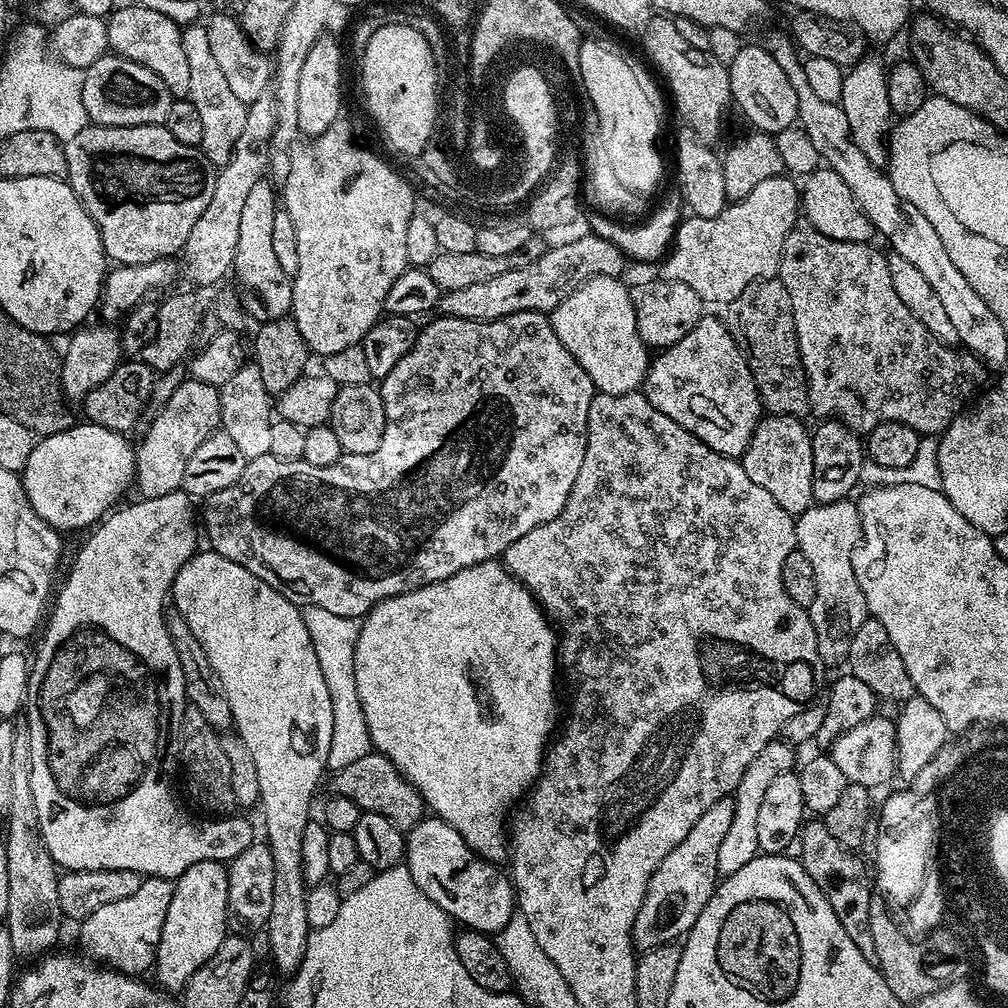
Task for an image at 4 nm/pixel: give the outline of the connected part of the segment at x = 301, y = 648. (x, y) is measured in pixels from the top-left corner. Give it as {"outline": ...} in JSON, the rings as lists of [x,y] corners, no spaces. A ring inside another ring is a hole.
{"outline":[[[200,550],[188,559],[186,566],[182,566],[182,570],[178,570],[178,574],[174,578],[170,600],[171,603],[176,603],[173,604],[175,611],[180,613],[186,626],[190,626],[190,630],[194,630],[194,638],[198,638],[198,642],[202,642],[202,650],[206,650],[206,658],[210,658],[210,666],[216,675],[217,685],[226,694],[226,702],[230,702],[235,735],[240,736],[242,742],[246,742],[246,747],[250,750],[250,758],[254,758],[255,769],[258,770],[258,790],[260,791],[258,804],[260,808],[264,807],[264,828],[268,831],[266,843],[274,858],[274,899],[270,905],[270,918],[266,929],[270,938],[268,956],[270,960],[276,963],[277,969],[275,968],[275,971],[277,973],[280,971],[291,974],[298,970],[298,966],[306,954],[306,942],[310,931],[306,920],[306,898],[309,889],[304,883],[304,875],[300,869],[302,864],[302,828],[308,825],[310,819],[308,811],[312,808],[312,795],[315,794],[320,779],[323,776],[325,779],[326,776],[330,752],[330,734],[332,733],[332,707],[330,706],[329,691],[326,690],[326,682],[322,678],[322,670],[318,670],[318,656],[314,654],[309,631],[306,630],[303,611],[297,605],[291,604],[285,596],[278,594],[278,590],[266,586],[266,582],[262,582],[262,578],[254,578],[254,574],[250,574],[250,570],[238,566],[238,562],[230,562],[230,558],[222,558],[222,554],[217,552]]]}

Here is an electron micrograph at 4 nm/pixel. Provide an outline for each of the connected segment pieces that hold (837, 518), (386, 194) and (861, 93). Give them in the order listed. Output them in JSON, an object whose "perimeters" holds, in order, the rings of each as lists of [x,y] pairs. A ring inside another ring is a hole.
{"perimeters":[[[[851,499],[830,502],[829,504],[813,503],[812,507],[795,517],[796,546],[799,552],[810,558],[810,566],[814,569],[814,602],[808,607],[808,617],[814,626],[814,634],[818,638],[818,654],[825,665],[843,665],[850,654],[850,644],[854,634],[869,617],[866,598],[862,594],[862,586],[858,586],[858,578],[854,574],[852,555],[860,542],[860,510]]],[[[344,122],[332,124],[321,136],[303,142],[293,147],[290,174],[282,181],[282,206],[290,214],[298,238],[298,270],[291,277],[290,318],[308,344],[309,353],[317,352],[317,357],[323,358],[360,344],[379,322],[394,278],[410,266],[406,258],[406,226],[410,226],[414,209],[411,186],[386,161],[359,148]]],[[[871,58],[859,60],[845,71],[842,98],[839,103],[840,109],[846,114],[846,122],[850,122],[850,134],[854,138],[854,146],[858,146],[858,150],[862,150],[862,154],[866,154],[866,158],[876,168],[884,168],[887,165],[886,141],[894,120],[890,110],[890,98],[886,94],[887,85],[888,74],[885,65],[882,66]]]]}

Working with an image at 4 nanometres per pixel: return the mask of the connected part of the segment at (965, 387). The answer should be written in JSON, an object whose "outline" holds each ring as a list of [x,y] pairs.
{"outline":[[[797,222],[790,230],[790,234],[786,234],[786,246],[782,246],[778,278],[782,282],[782,286],[786,286],[786,294],[790,294],[790,306],[794,314],[794,330],[798,338],[798,350],[808,383],[808,407],[811,415],[816,415],[816,418],[840,420],[851,432],[857,434],[870,433],[874,430],[874,426],[878,426],[884,420],[889,420],[890,422],[902,422],[925,437],[932,435],[935,437],[946,431],[952,419],[959,416],[969,401],[985,387],[984,372],[986,373],[986,366],[971,352],[967,350],[955,352],[957,349],[953,345],[944,344],[938,338],[934,338],[934,334],[930,334],[930,330],[926,330],[926,326],[922,326],[922,322],[918,322],[918,318],[914,318],[914,314],[910,314],[910,310],[906,310],[902,298],[898,298],[898,293],[894,290],[894,282],[890,282],[888,256],[872,247],[871,243],[838,242],[834,238],[826,238],[826,234],[814,230],[814,226],[807,222]]]}

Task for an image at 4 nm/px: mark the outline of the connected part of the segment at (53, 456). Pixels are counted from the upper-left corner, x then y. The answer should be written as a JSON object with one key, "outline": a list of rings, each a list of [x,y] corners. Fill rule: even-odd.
{"outline":[[[76,422],[64,432],[39,437],[32,445],[22,473],[26,498],[30,498],[30,506],[34,506],[38,518],[67,534],[75,528],[91,529],[109,515],[121,503],[120,495],[134,484],[136,453],[133,445],[128,445],[128,439],[127,435],[106,430],[106,426],[87,422]]]}

